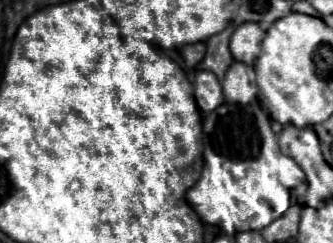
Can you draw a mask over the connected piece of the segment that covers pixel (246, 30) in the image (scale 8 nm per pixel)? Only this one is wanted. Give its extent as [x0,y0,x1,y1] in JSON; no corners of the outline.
[229,23,265,65]

